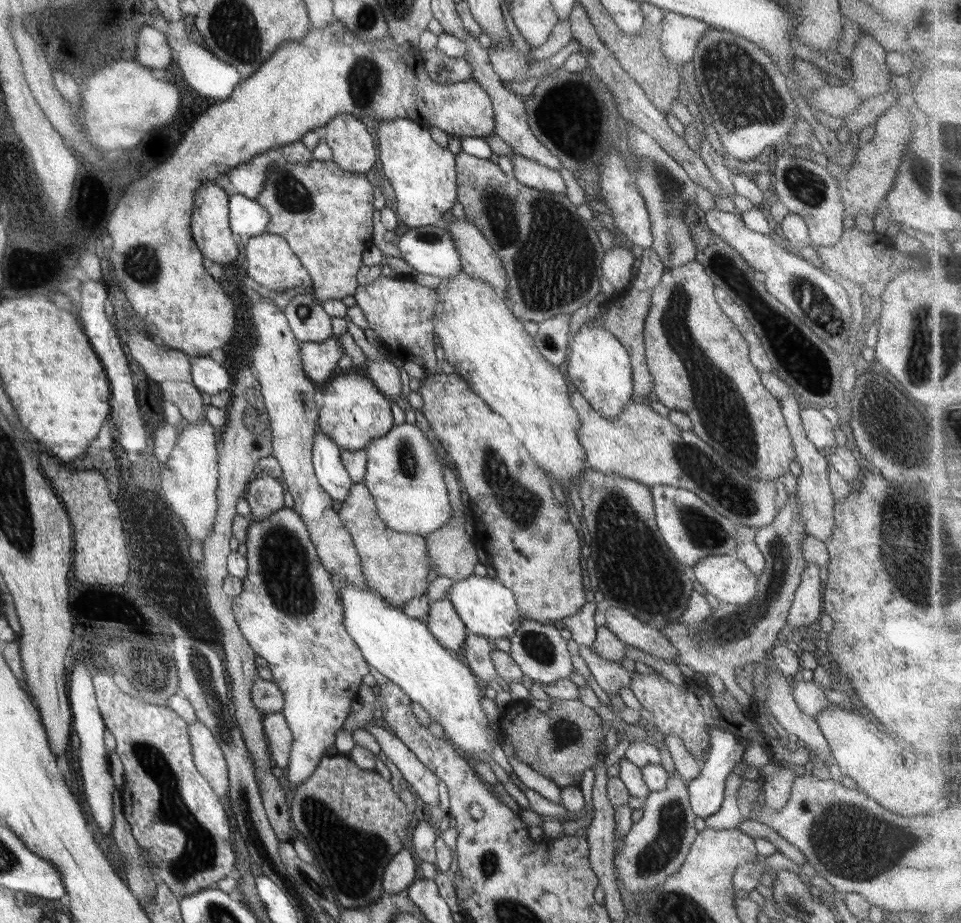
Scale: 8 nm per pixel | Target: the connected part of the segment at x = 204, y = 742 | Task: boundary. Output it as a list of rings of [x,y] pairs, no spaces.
[[[197,720],[187,726],[187,734],[197,772],[209,783],[217,797],[225,798],[228,791],[228,772],[219,745],[209,729]]]

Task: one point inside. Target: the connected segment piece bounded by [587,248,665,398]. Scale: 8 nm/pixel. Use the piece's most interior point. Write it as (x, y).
(625, 321)

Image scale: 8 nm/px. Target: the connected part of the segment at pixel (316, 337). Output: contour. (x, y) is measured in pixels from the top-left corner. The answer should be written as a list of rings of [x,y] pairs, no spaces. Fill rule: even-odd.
[[[303,293],[292,296],[282,313],[299,343],[319,343],[333,335],[330,316],[325,314],[320,302]]]

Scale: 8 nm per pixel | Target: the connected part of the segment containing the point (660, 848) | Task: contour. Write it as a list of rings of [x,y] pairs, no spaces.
[[[677,770],[667,778],[663,790],[651,791],[645,799],[642,816],[634,818],[623,837],[621,849],[617,849],[617,855],[612,857],[614,872],[621,878],[623,888],[631,894],[647,892],[677,872],[696,837],[693,827],[696,816],[690,807],[687,782],[681,779]]]

